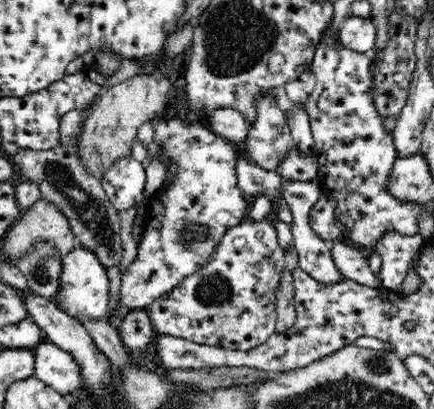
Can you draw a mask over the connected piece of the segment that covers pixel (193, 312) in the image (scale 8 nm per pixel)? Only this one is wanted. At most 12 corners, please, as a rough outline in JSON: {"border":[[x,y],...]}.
{"border":[[273,220],[152,301],[156,332],[242,352],[276,332]]}

